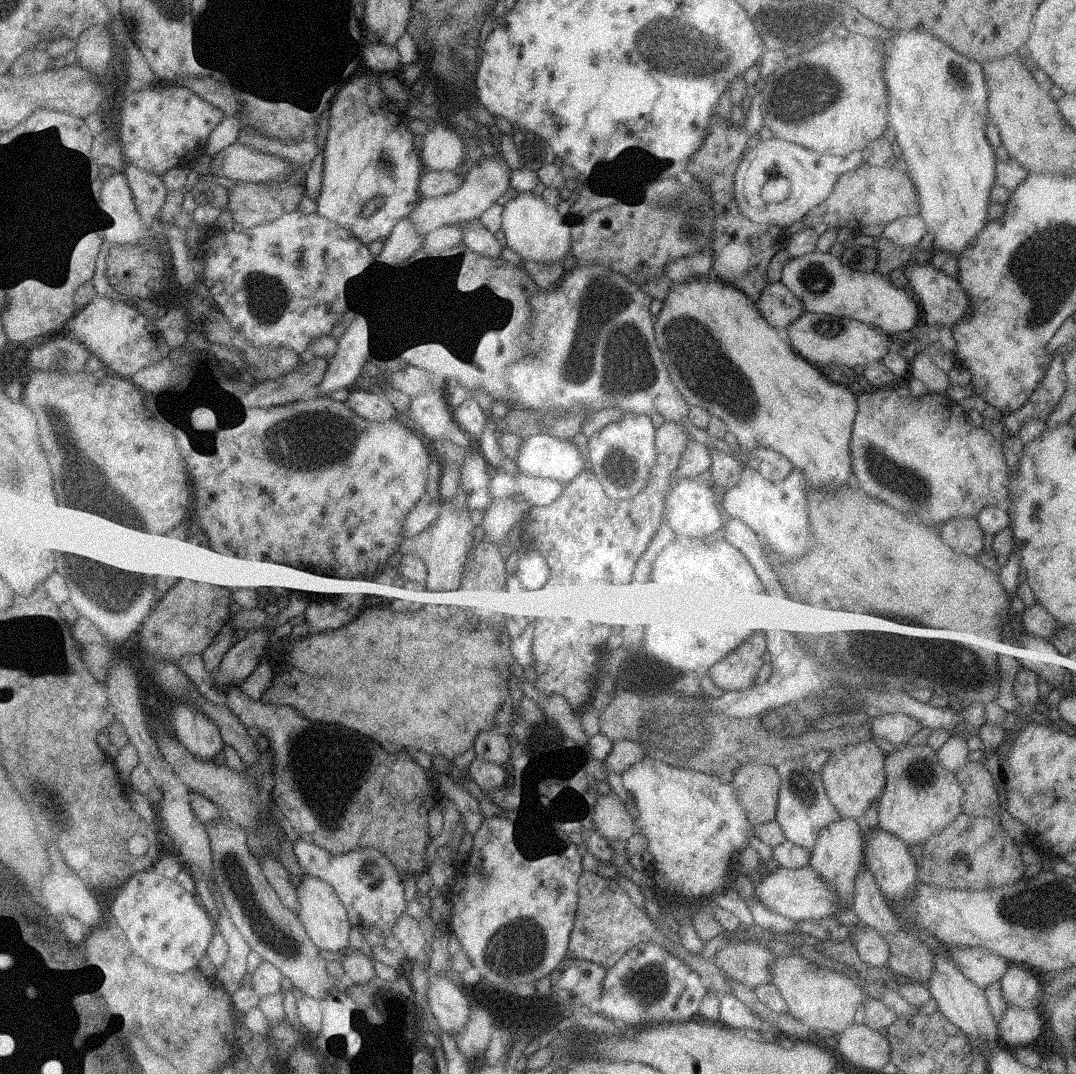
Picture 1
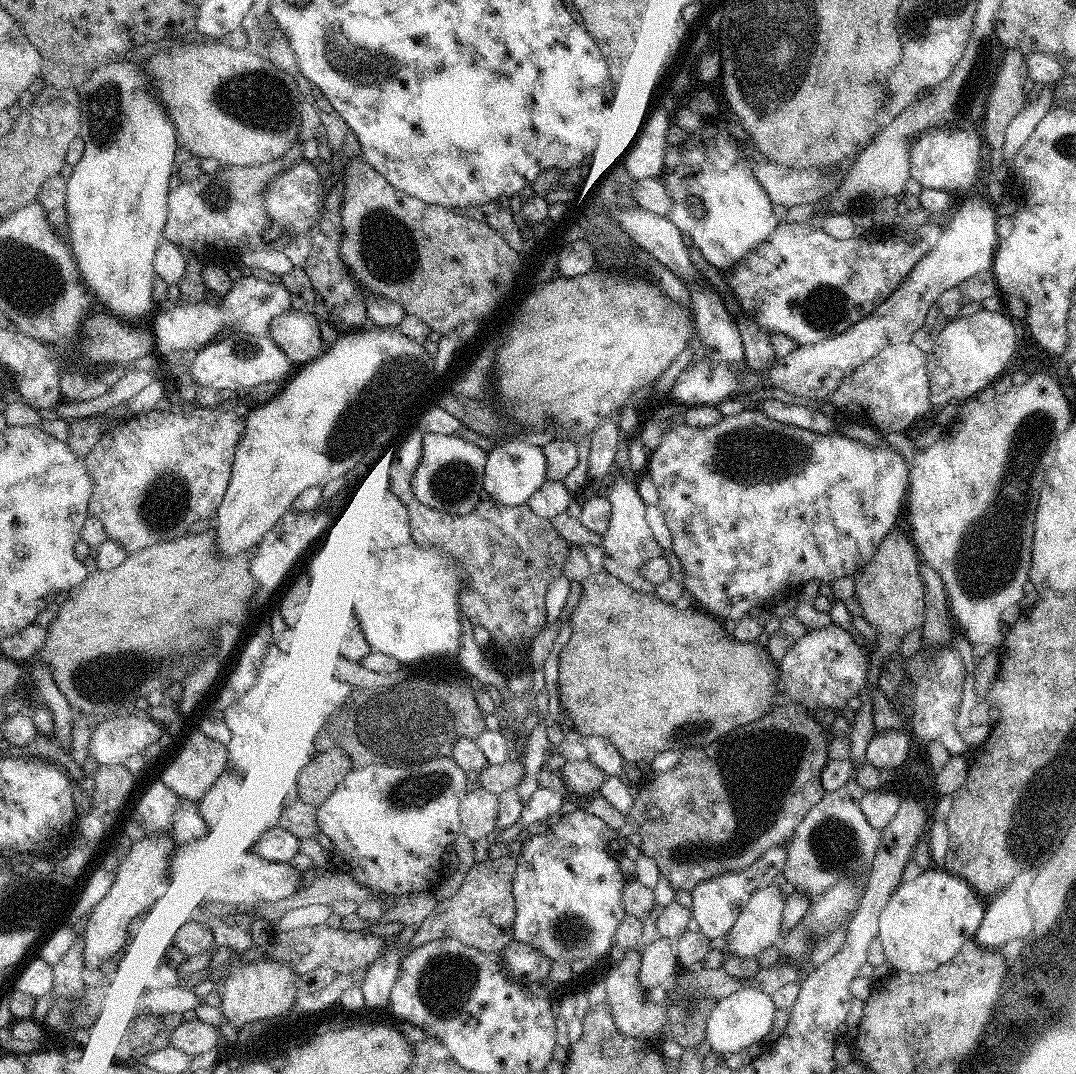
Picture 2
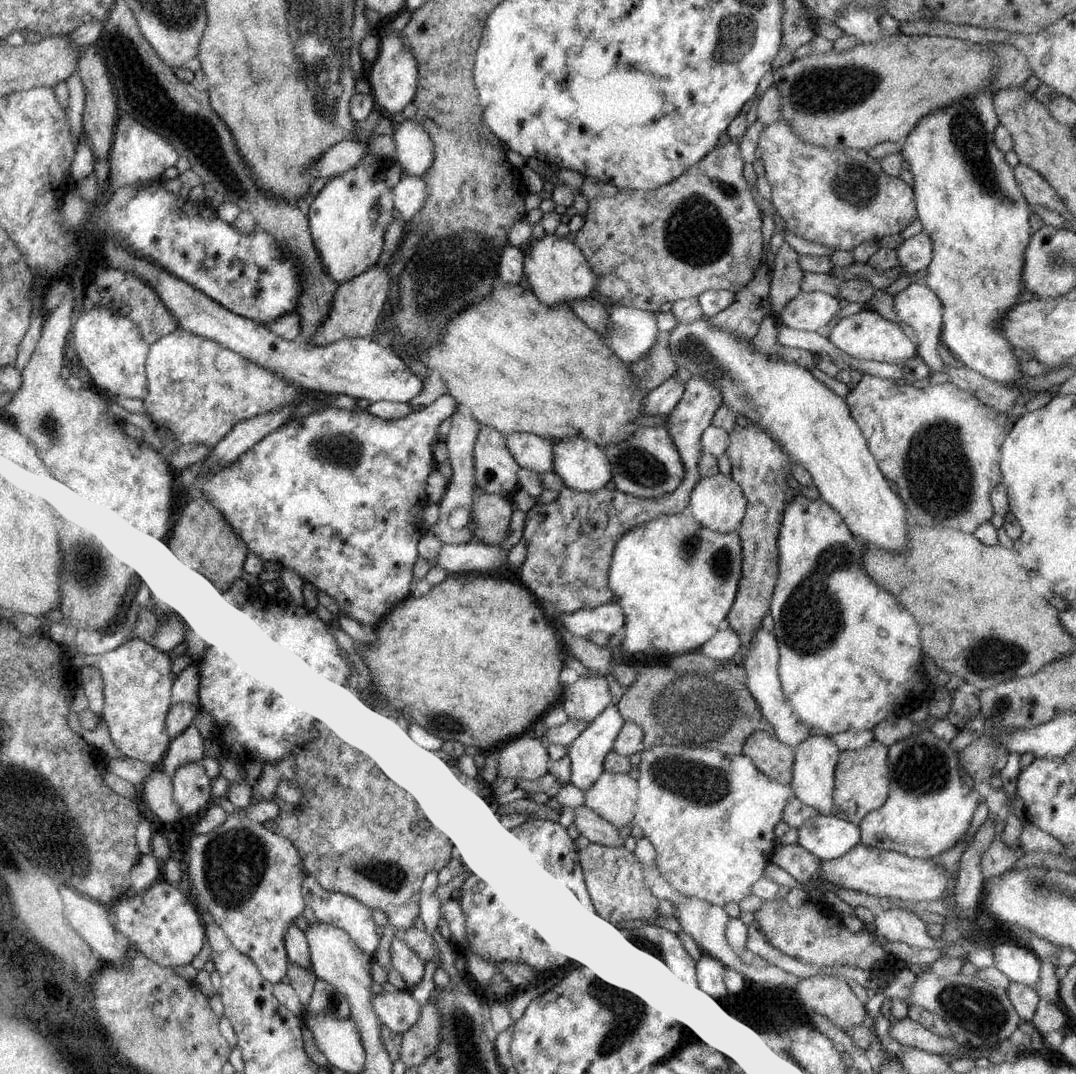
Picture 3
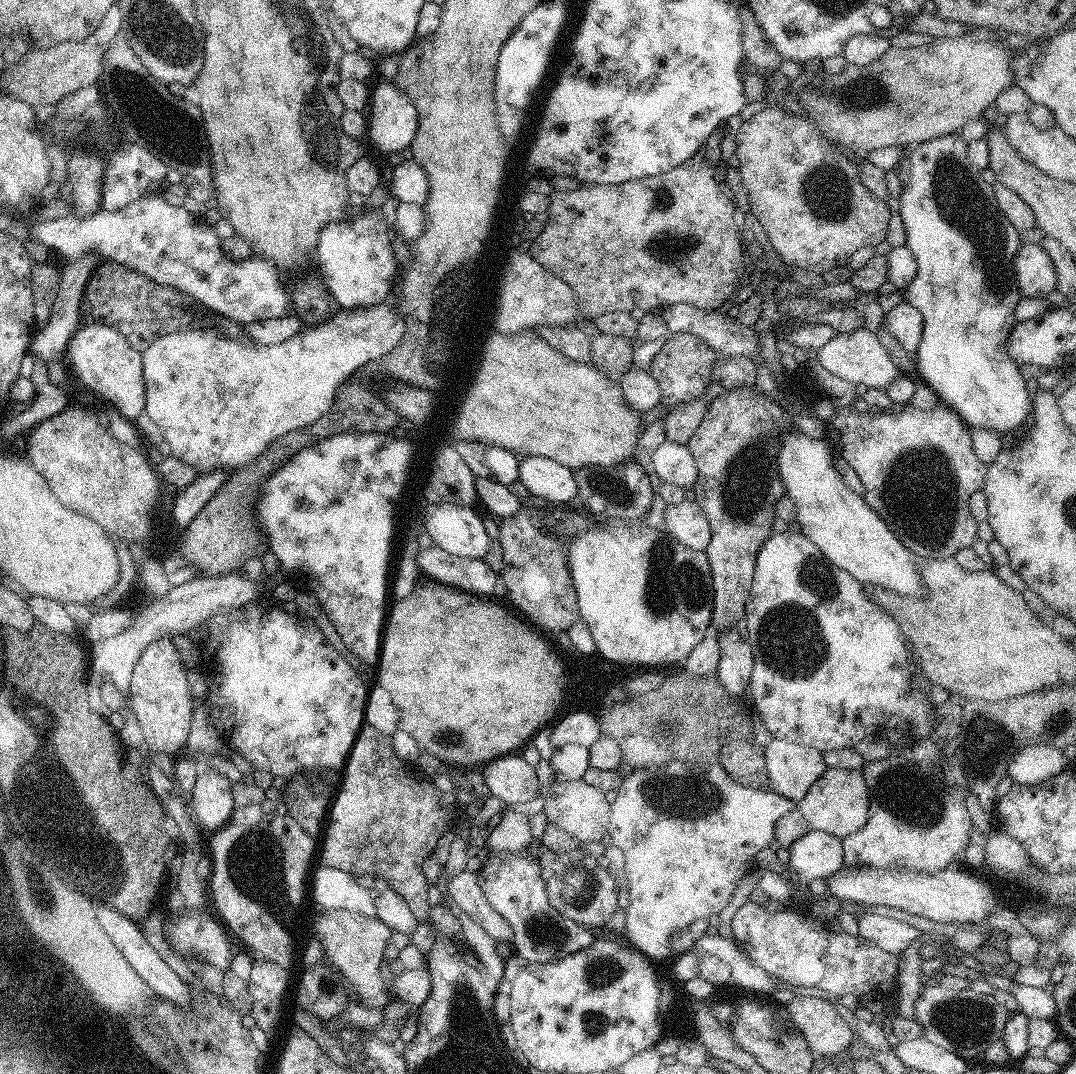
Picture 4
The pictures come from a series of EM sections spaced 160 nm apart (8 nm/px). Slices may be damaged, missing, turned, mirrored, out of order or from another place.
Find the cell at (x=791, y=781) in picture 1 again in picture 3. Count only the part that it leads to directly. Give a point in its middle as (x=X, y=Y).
(x=762, y=661)

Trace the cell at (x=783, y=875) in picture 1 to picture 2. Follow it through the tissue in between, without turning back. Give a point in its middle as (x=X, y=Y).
(x=243, y=878)

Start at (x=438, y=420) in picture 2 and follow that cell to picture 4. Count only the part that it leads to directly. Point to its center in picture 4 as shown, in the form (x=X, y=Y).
(x=641, y=391)

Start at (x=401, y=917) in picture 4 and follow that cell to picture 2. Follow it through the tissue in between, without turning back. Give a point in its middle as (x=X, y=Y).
(x=657, y=961)

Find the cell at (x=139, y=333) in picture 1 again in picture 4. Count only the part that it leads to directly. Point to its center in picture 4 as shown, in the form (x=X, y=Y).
(x=101, y=356)

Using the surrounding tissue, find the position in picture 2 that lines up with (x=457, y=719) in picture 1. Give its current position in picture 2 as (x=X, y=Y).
(x=631, y=719)

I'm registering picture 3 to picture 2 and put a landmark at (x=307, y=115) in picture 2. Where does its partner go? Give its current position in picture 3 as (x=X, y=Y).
(x=765, y=112)

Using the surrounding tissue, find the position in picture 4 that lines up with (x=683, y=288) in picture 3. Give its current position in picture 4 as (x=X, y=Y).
(x=647, y=297)

